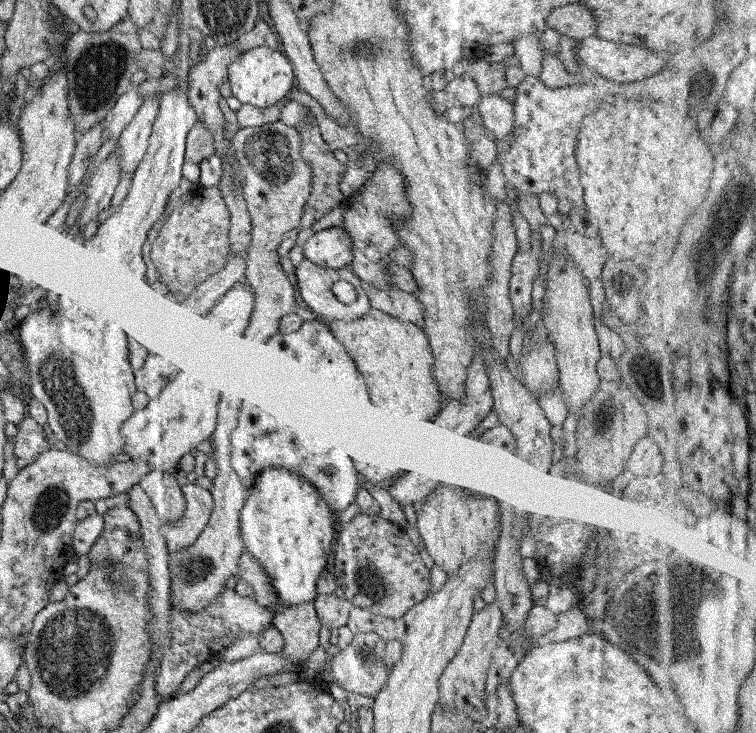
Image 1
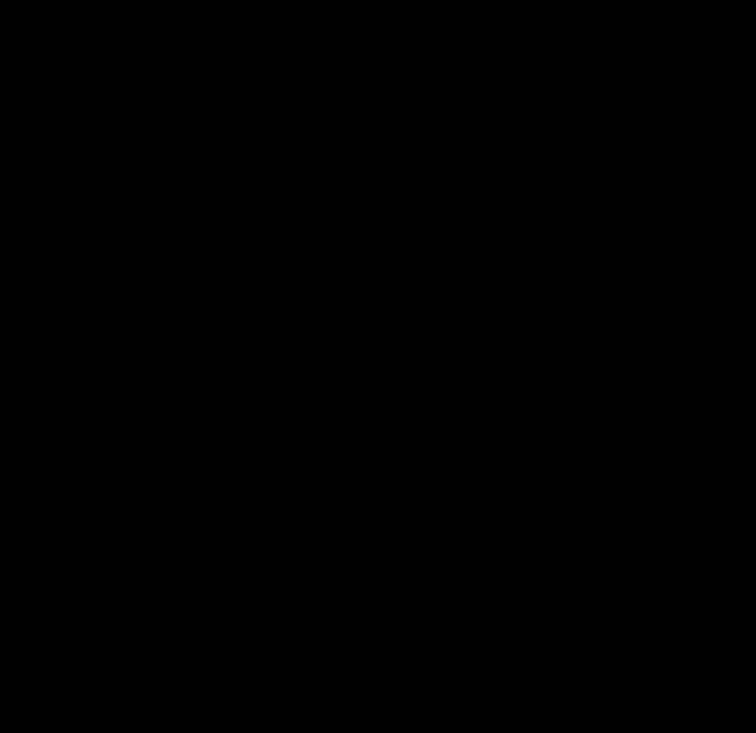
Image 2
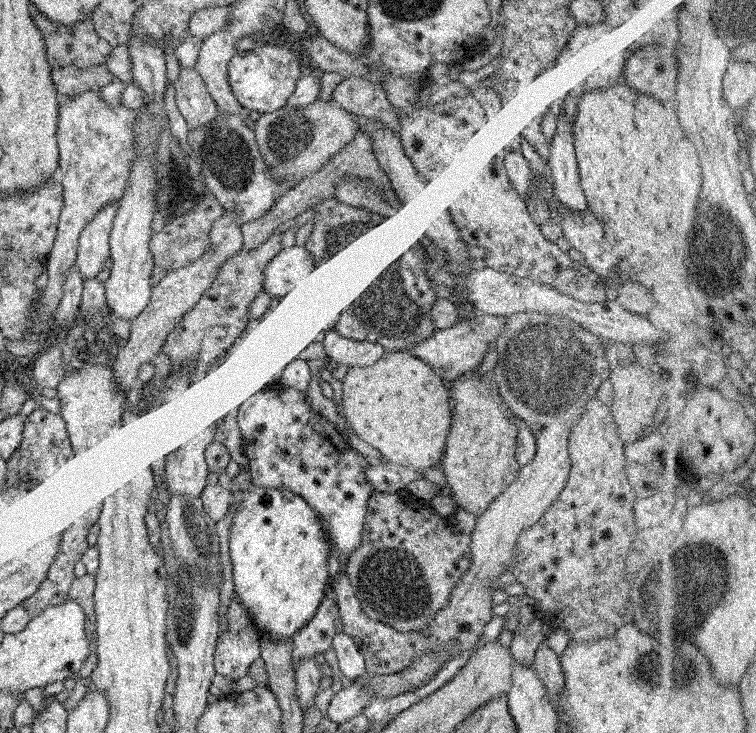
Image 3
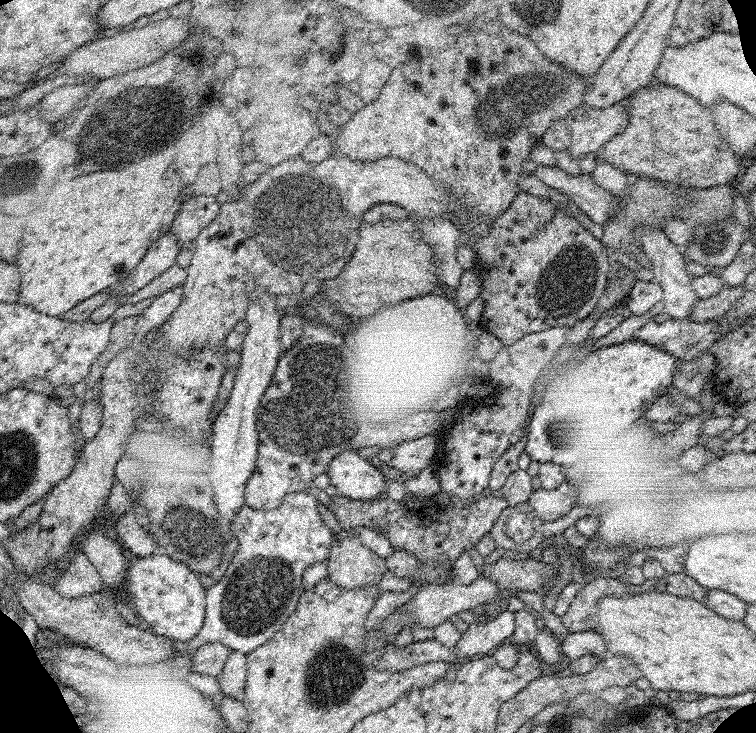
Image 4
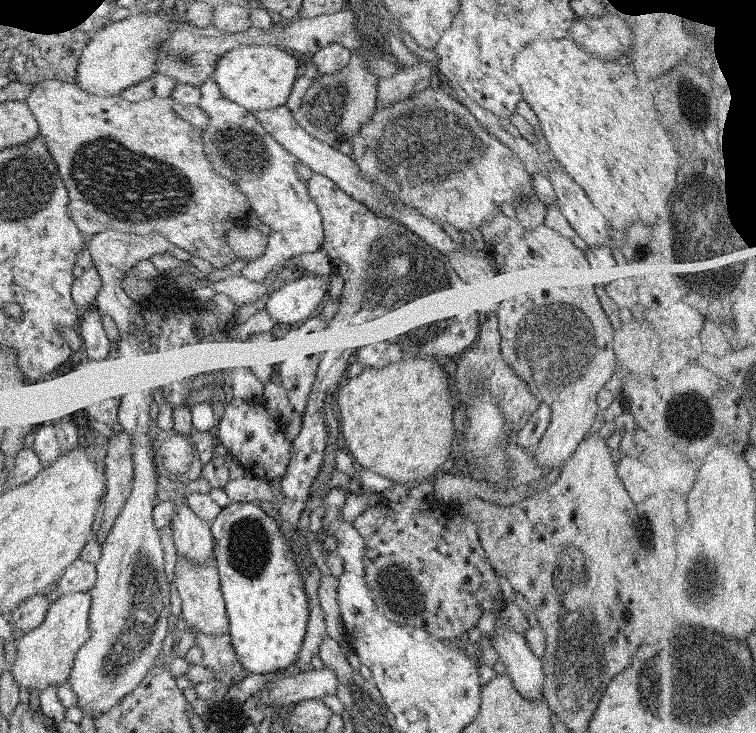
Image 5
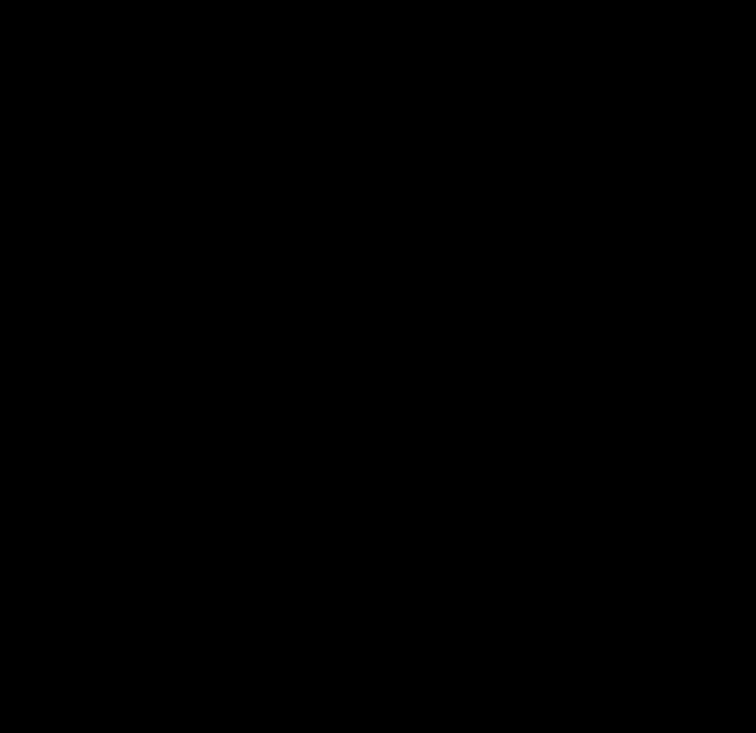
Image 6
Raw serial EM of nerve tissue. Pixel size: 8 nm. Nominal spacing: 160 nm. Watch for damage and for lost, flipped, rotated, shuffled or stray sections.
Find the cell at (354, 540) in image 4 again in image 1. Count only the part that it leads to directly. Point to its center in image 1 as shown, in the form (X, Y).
(191, 246)

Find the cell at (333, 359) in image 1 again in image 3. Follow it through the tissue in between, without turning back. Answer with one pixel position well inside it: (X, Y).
(289, 446)

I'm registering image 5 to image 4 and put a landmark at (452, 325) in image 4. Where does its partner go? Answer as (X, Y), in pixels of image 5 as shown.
(406, 466)

